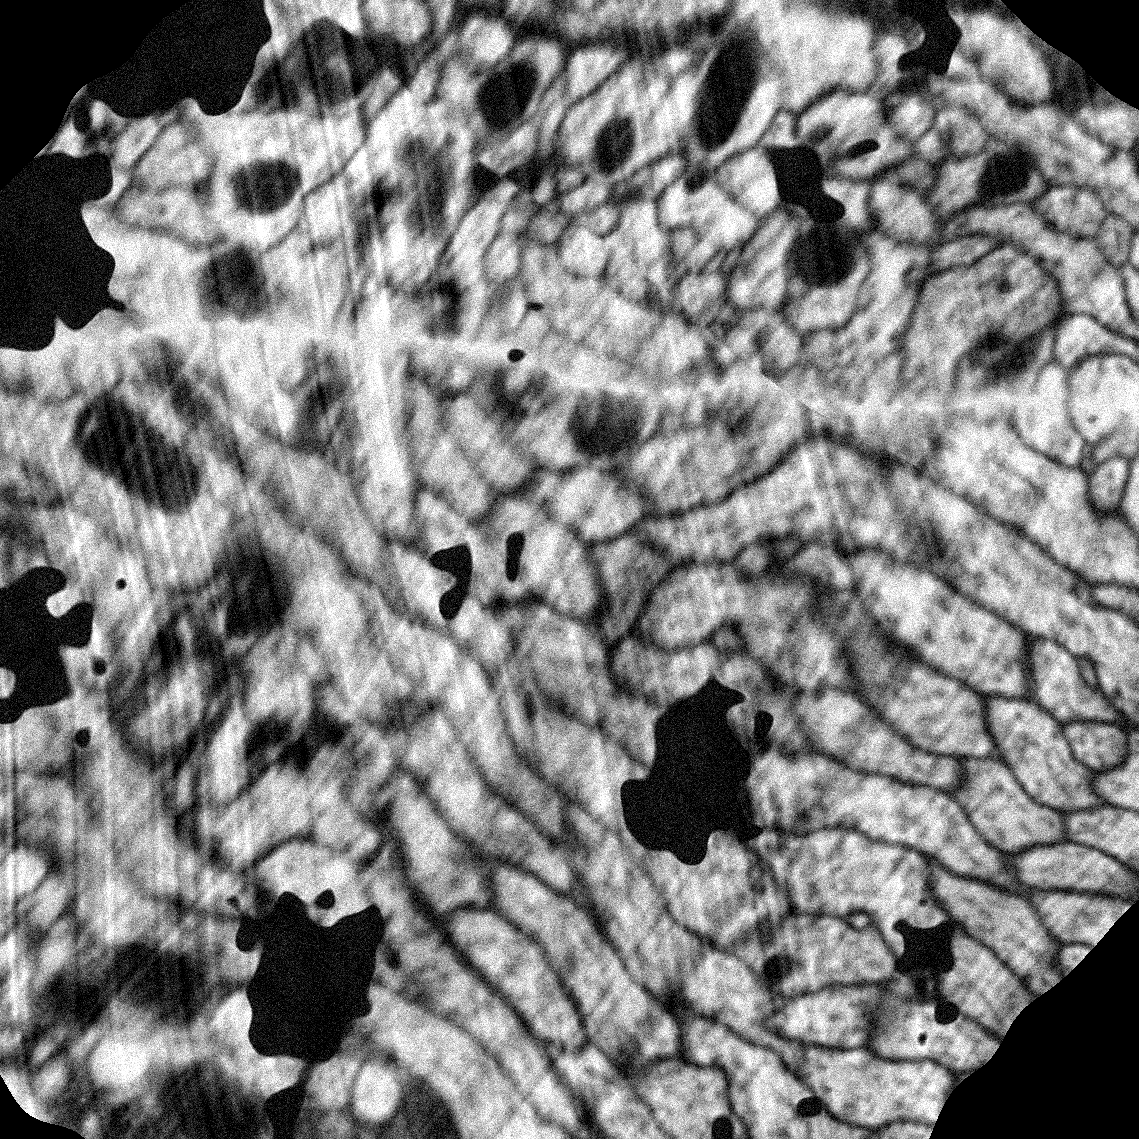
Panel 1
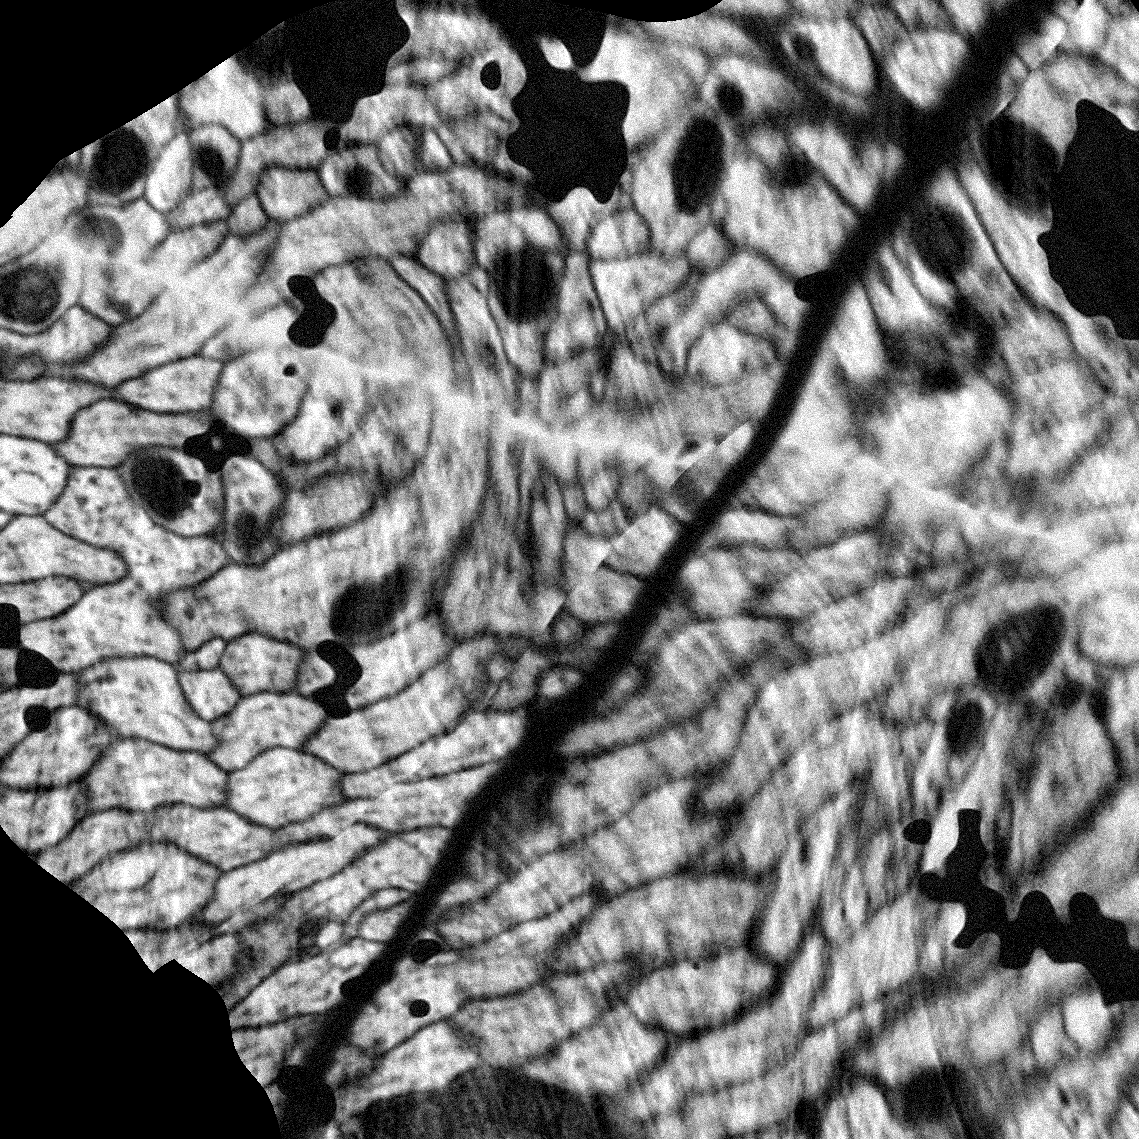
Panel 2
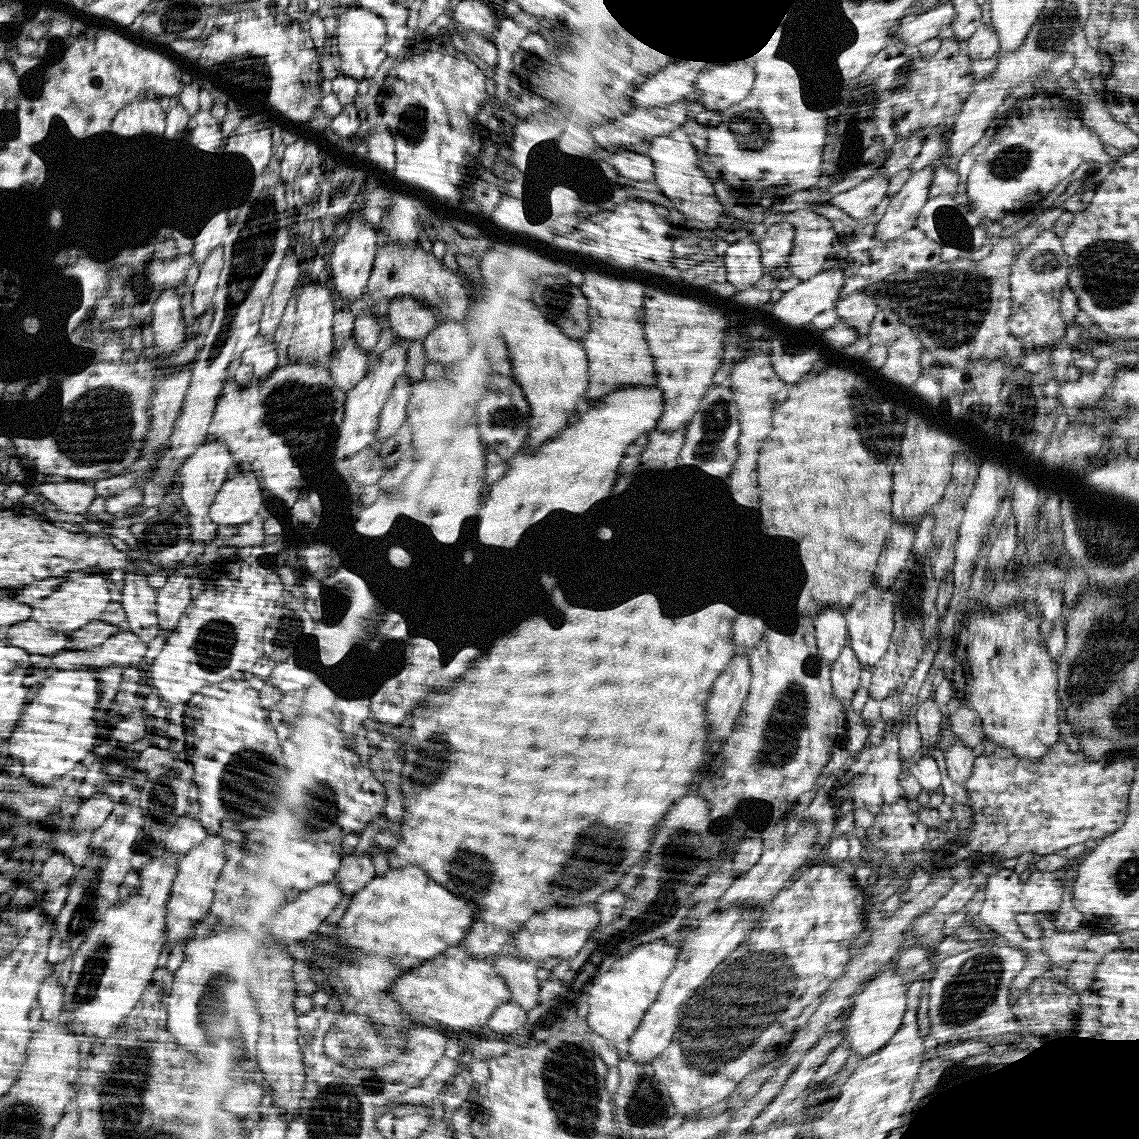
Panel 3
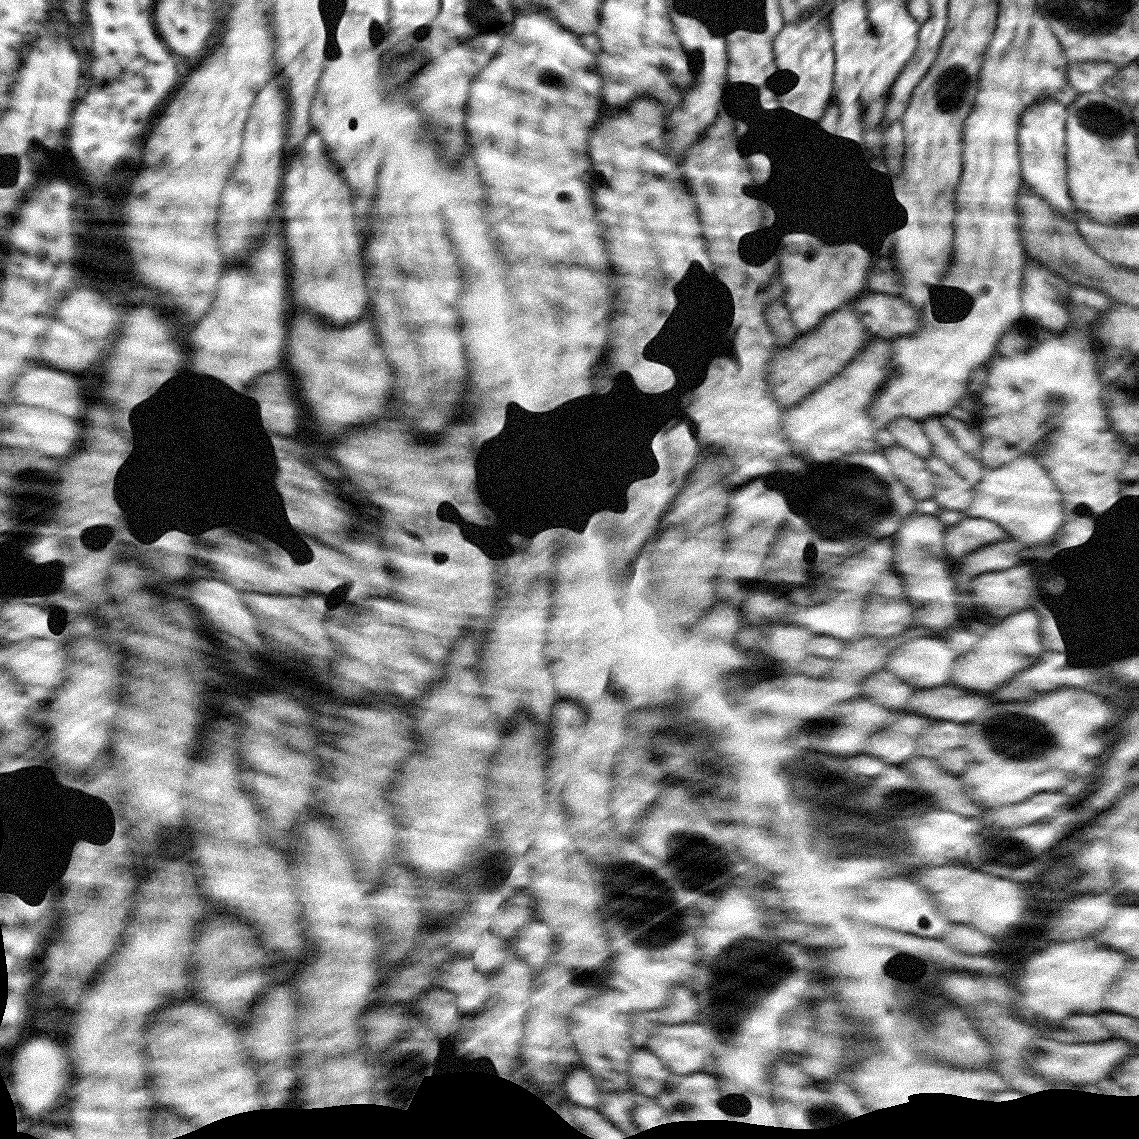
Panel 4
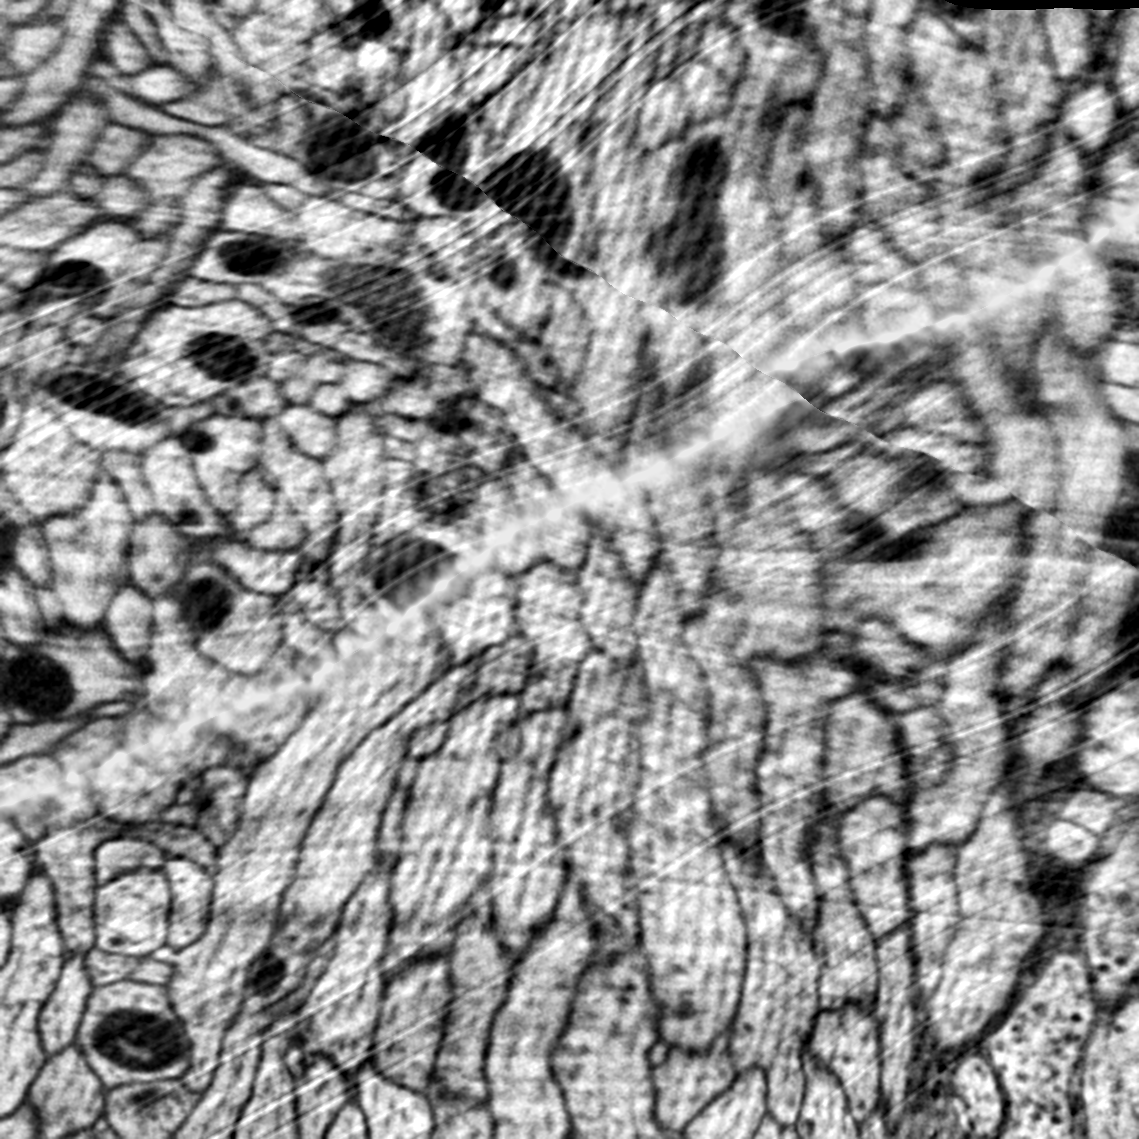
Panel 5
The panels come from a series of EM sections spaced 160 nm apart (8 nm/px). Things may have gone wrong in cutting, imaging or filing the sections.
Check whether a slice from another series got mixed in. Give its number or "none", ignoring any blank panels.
3

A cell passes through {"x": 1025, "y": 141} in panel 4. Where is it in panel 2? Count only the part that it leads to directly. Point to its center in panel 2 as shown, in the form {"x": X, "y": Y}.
{"x": 336, "y": 403}

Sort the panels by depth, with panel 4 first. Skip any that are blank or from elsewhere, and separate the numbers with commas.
4, 5, 1, 2

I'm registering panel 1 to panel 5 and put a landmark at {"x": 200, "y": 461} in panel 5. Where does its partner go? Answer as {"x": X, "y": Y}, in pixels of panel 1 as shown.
{"x": 707, "y": 195}

